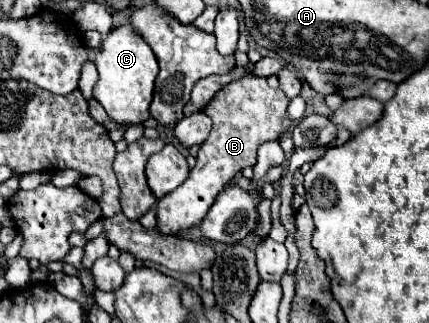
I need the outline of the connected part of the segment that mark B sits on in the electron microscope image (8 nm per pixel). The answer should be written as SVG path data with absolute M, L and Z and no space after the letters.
M247 73L223 87L205 109L205 113L213 119L213 129L207 141L199 147L197 165L191 169L183 185L157 201L157 229L163 229L163 233L177 233L199 225L215 197L229 185L229 181L243 167L255 165L259 145L279 141L281 135L295 125L295 121L287 115L287 105L287 95L281 89L271 89L267 85L267 77L259 77L255 73Z

